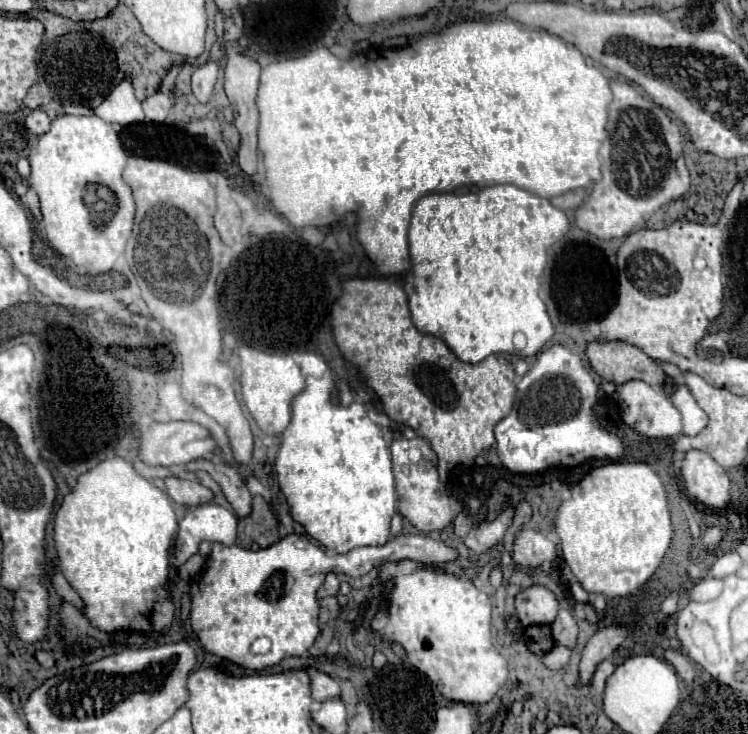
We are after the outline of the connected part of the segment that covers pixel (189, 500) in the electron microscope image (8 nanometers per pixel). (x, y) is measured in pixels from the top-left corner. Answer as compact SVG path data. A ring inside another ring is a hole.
M176 476L164 478L164 484L166 484L168 496L174 502L184 504L184 506L196 506L196 504L212 500L212 496L214 496L214 492L204 488L202 484L190 482L190 480L182 480L182 478L176 478Z

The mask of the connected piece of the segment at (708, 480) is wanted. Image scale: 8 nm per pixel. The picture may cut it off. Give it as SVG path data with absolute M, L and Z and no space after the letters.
M690 450L682 462L688 494L710 508L724 508L730 500L728 472L700 450Z

